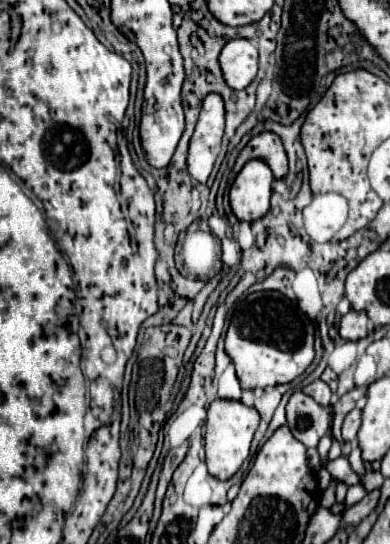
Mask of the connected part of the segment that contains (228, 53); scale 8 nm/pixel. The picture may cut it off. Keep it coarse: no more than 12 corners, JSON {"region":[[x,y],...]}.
{"region":[[231,39],[219,63],[227,85],[241,91],[257,75],[257,47]]}

